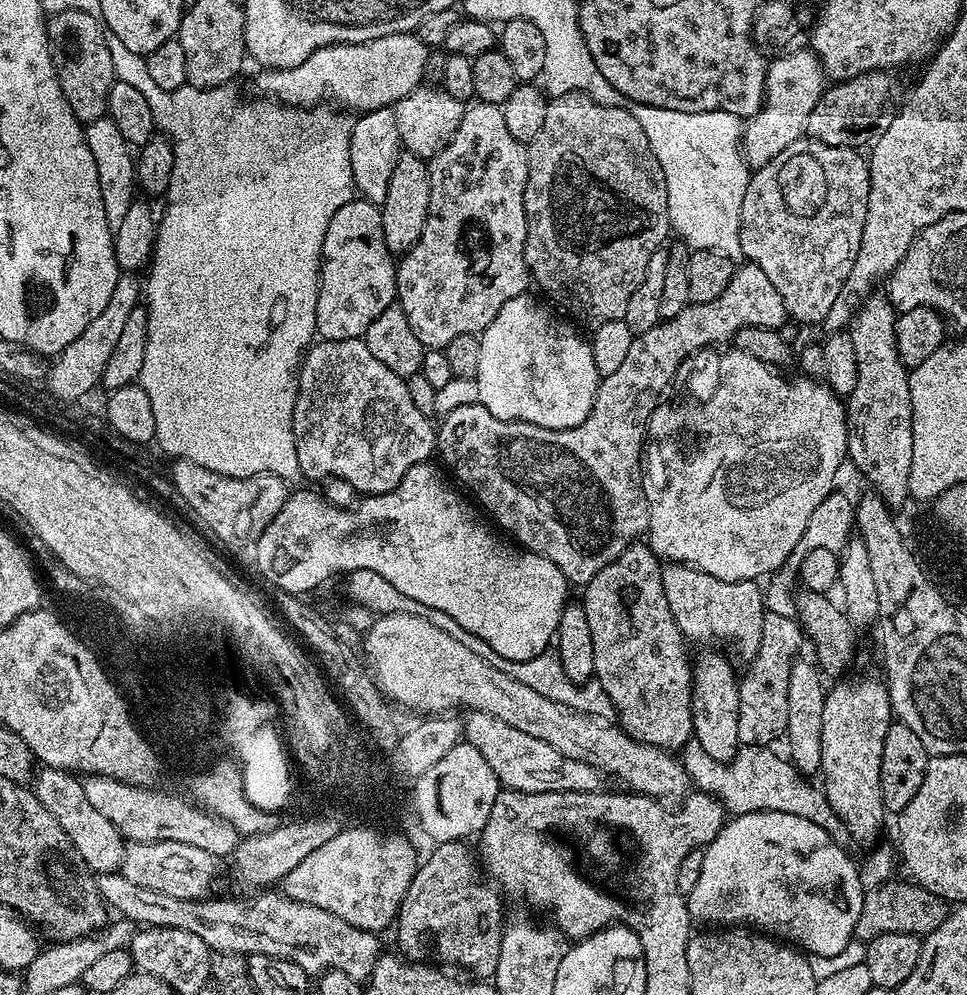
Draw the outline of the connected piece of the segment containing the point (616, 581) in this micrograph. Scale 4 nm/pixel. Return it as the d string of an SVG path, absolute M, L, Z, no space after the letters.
M637 542L626 546L622 554L590 582L583 585L582 603L586 610L586 622L590 626L590 638L594 641L594 680L600 683L616 711L618 727L632 740L667 750L680 750L692 735L692 669L684 650L686 641L670 614L666 594L662 590L661 561L647 543Z

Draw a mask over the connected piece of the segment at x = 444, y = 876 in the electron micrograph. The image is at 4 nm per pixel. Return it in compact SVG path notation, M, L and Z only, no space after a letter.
M463 840L442 842L433 847L433 852L425 860L423 857L402 898L400 911L396 913L396 944L400 947L397 948L399 955L405 960L435 962L440 966L463 970L476 978L492 978L498 970L498 954L502 951L502 938L506 927L504 908L500 905L502 896L482 875L477 853L473 849L471 852L468 846Z

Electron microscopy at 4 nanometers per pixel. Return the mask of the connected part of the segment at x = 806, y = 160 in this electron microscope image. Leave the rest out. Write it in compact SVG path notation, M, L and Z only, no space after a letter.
M801 138L796 140L778 158L770 158L761 168L755 169L748 177L746 186L746 198L742 198L742 214L740 215L740 250L743 259L749 264L758 266L766 278L770 278L770 286L782 294L782 302L786 306L789 317L800 324L823 325L826 314L830 314L830 306L834 306L834 298L842 290L846 278L850 274L850 266L854 266L858 246L862 242L862 226L866 226L866 206L870 198L870 174L868 173L868 160L860 157L861 153L854 148L839 148L838 146L826 146L817 140Z

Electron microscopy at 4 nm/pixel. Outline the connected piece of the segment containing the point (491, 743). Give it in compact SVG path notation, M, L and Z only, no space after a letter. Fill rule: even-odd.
M469 711L465 716L468 717L462 720L463 739L482 754L505 789L522 793L588 793L603 789L603 775L589 763L567 758L562 750L554 750L554 746L502 722L502 718L494 718L494 714Z

